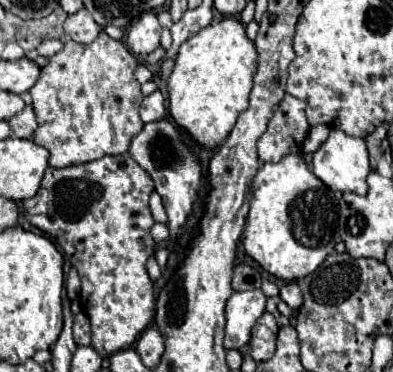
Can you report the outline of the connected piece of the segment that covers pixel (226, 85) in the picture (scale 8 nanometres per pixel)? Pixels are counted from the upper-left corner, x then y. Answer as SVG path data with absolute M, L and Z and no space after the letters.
M223 18L221 22L209 24L207 28L203 28L199 34L195 34L193 38L185 40L181 44L181 50L177 54L175 60L175 68L169 76L169 86L167 86L167 94L169 94L169 112L173 116L173 120L187 130L187 134L203 148L215 148L219 146L229 132L233 130L237 116L247 108L249 104L249 92L253 88L253 74L257 68L257 50L253 46L253 42L245 36L245 26L237 20L237 18Z

